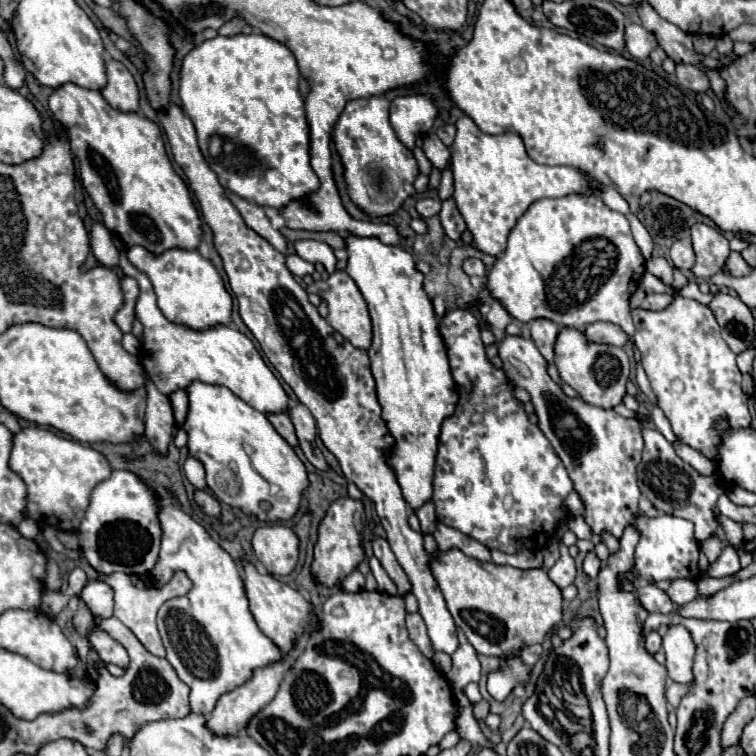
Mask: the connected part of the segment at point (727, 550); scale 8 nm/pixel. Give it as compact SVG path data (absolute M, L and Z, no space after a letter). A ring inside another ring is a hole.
M724 546L724 550L720 552L720 556L710 564L708 574L712 578L722 578L722 576L734 574L738 570L740 570L740 560L738 560L736 550L732 546Z

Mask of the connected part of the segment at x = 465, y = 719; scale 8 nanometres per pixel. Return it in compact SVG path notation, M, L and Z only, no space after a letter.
M472 706L462 708L462 710L458 712L456 730L458 730L458 734L460 734L462 740L470 740L473 745L480 745L496 750L496 744L489 741L488 738L482 734L478 722L474 720L474 716L472 716Z

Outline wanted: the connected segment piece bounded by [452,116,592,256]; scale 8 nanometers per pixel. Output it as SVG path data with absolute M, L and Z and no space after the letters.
M462 116L456 120L456 138L452 144L452 174L454 174L454 200L458 204L460 214L464 216L468 230L474 236L474 246L486 254L498 256L506 248L506 240L510 230L516 226L516 220L528 210L532 202L538 198L562 198L566 194L588 194L588 184L592 182L578 170L570 166L544 166L534 162L522 144L518 134L484 134L470 116Z

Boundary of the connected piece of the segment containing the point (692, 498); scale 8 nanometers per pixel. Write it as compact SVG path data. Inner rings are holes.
M644 428L644 452L642 462L638 466L638 486L640 492L664 514L674 514L678 518L686 518L696 526L696 540L704 542L718 530L718 522L714 516L716 498L724 492L720 482L714 476L700 476L690 464L686 464L674 450L674 446L658 432Z

